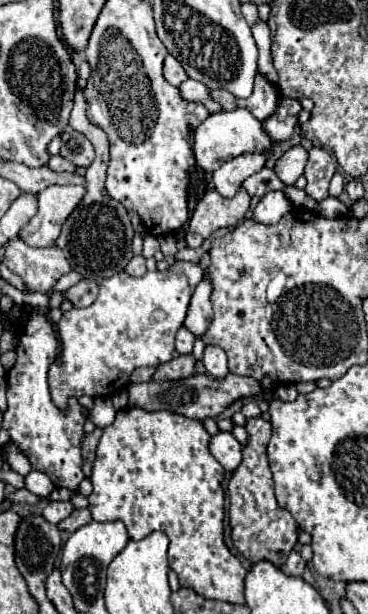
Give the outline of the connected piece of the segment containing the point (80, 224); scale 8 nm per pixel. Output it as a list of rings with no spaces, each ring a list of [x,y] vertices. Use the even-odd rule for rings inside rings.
[[[76,86],[70,126],[74,130],[80,130],[94,144],[96,158],[86,170],[86,194],[82,202],[76,206],[76,210],[62,224],[62,232],[60,232],[60,238],[56,240],[56,246],[60,246],[64,254],[68,254],[68,260],[72,262],[72,270],[84,274],[86,278],[104,280],[104,278],[110,278],[112,274],[122,272],[126,264],[130,262],[134,228],[130,224],[126,208],[120,202],[112,200],[104,188],[106,168],[108,168],[108,138],[100,126],[92,124],[86,118],[86,96],[80,86]]]

